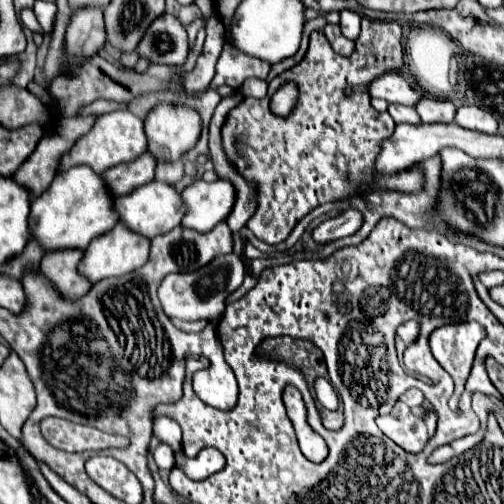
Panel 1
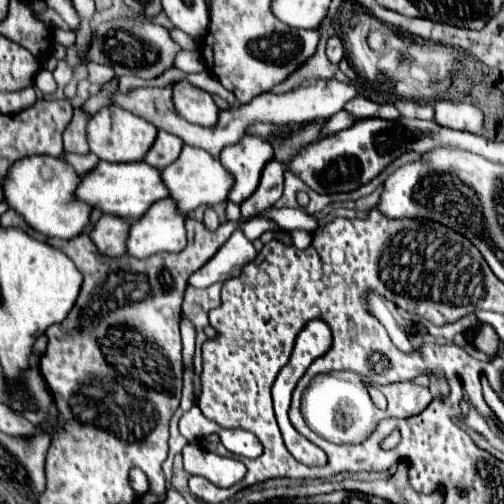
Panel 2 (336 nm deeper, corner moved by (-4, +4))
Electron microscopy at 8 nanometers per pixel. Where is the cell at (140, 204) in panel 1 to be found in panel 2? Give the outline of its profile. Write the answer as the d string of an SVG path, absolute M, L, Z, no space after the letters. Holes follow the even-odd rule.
M184 145L180 157L172 165L168 165L166 169L162 169L162 181L168 187L170 199L176 201L176 207L178 207L178 211L182 215L188 215L198 205L212 207L216 203L224 201L228 197L230 187L232 187L232 177L220 165L220 161L214 159L212 155L208 155L204 149L190 147L190 145Z

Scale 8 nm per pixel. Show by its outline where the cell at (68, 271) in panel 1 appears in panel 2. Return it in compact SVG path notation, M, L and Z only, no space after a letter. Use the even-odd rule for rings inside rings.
M102 215L90 231L90 239L96 243L98 251L104 255L120 257L124 255L124 239L128 237L128 221L112 215Z

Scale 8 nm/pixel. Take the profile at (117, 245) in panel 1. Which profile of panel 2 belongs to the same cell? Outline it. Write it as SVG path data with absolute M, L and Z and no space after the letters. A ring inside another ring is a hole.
M172 199L156 201L136 223L130 225L126 253L148 259L156 253L178 253L186 247L184 215L176 211Z

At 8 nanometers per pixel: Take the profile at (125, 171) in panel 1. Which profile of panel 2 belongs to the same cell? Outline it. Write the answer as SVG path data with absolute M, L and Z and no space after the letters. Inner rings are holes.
M158 131L158 137L154 141L154 145L150 147L150 151L144 155L144 161L156 169L164 169L170 163L174 163L182 151L184 141L172 133L166 131Z

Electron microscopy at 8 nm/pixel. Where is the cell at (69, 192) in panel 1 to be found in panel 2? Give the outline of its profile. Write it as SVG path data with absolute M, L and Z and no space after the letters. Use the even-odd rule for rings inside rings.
M98 161L98 165L82 175L80 185L76 187L76 199L82 203L90 203L94 209L114 215L120 219L136 221L140 219L152 203L168 197L168 189L162 183L160 171L150 167L144 161L138 163L108 163L108 161Z

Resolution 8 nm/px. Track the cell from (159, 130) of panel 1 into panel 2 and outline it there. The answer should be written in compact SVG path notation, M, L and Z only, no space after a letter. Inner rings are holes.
M178 81L172 85L172 103L176 113L190 123L212 127L218 121L218 107L210 93L190 85L188 81Z

